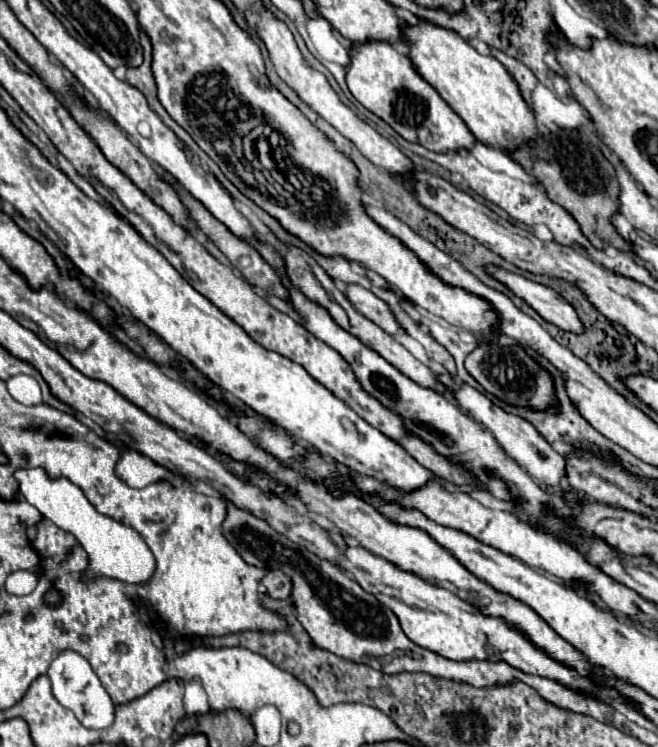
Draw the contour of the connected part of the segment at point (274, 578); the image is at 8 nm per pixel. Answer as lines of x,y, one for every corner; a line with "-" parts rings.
270,570
264,578
262,584
266,586
266,592
270,598
274,600
288,600
290,592
292,592
292,582
286,574
282,574
280,570

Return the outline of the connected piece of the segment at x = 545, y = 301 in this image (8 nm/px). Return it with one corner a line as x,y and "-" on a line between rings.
492,264
486,266
486,272
494,280
502,282
514,296
522,298
546,322
552,322
558,328
568,330
568,332
582,332
584,330
582,322
578,320
576,310
552,288
542,286
538,282
532,282
532,280
520,276
520,274
512,274
512,272
508,272
504,268
498,268
498,266
492,266

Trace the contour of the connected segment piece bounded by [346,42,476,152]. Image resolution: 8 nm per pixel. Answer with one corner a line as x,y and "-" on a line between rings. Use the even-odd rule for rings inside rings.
356,44
350,54
346,72
346,82
354,98
378,118
388,122
408,142
418,142
432,152
456,152
460,148
470,150
476,144
476,138
468,130
464,120
416,72
410,58
396,50
392,44

